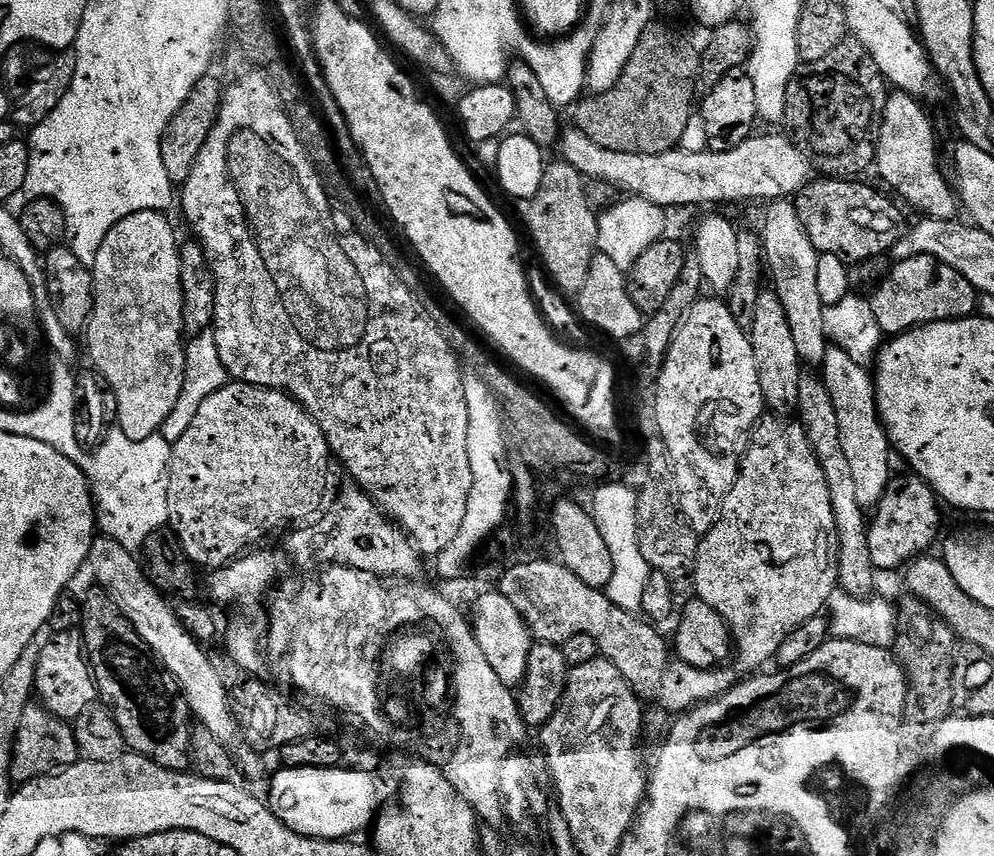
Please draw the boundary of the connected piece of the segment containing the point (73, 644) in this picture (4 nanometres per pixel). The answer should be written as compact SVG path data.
M79 631L49 635L42 658L38 658L34 696L50 714L69 722L75 722L86 706L97 703L96 682L92 679L92 666L84 650L84 637Z

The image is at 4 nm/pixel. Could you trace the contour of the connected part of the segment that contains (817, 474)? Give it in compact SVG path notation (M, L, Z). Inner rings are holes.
M775 414L765 415L743 449L740 477L734 482L734 490L730 490L730 494L722 506L720 521L700 540L694 573L695 595L699 599L708 601L708 605L728 623L728 631L732 634L734 645L734 665L736 664L738 671L744 672L740 674L752 674L763 669L760 667L767 660L768 663L775 661L778 646L782 646L782 642L786 642L786 638L790 638L790 634L794 634L794 630L798 630L798 626L802 626L802 622L810 622L810 618L821 615L827 609L830 594L837 591L839 578L840 543L836 533L834 510L830 506L830 490L826 486L826 477L822 474L822 466L818 466L818 458L814 454L814 450L804 433L804 427L800 423L795 419Z

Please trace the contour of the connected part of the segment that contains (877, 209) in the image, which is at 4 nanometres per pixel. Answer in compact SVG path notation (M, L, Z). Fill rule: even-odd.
M856 178L816 179L800 189L794 203L802 226L820 254L834 254L855 266L883 252L891 253L906 231L901 205L891 195L883 196L868 184L859 184Z

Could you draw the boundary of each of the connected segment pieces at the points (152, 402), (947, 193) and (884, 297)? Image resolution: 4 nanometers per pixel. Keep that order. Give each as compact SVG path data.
M135 212L130 214L130 218L122 218L118 226L106 234L102 246L98 250L96 267L94 269L94 279L96 282L96 305L92 311L92 316L88 320L86 337L88 336L88 356L93 360L95 371L99 373L105 384L108 385L111 395L114 397L114 412L120 415L118 428L124 432L125 436L134 440L150 438L151 435L159 433L163 429L166 418L178 406L178 394L182 394L184 389L184 379L186 378L186 333L184 330L184 291L182 290L182 266L180 265L181 241L176 241L176 232L172 229L172 224L167 220L164 212Z
M893 91L889 95L876 143L874 172L893 188L891 191L905 205L908 203L914 211L920 212L916 214L929 220L954 220L958 216L958 197L946 172L944 177L940 169L936 158L936 132L924 108L927 107L921 101L905 92Z
M915 256L905 260L897 260L891 265L888 277L870 296L874 318L878 318L878 326L885 337L900 336L915 328L921 328L934 322L947 320L965 320L967 316L977 315L978 293L958 270L946 266L946 262L938 262L933 256Z

